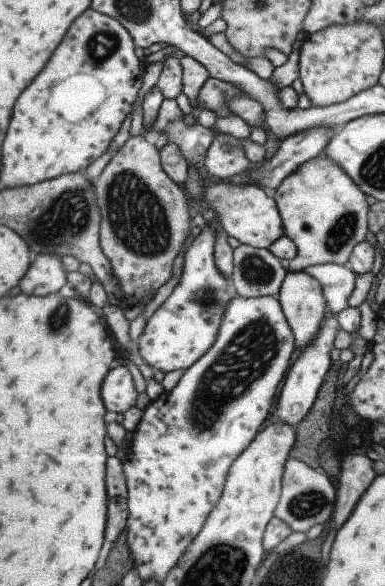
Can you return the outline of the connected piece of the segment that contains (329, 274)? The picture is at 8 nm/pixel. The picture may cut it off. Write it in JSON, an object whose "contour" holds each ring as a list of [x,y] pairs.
{"contour":[[[326,263],[306,267],[303,271],[320,283],[325,308],[332,314],[347,307],[347,300],[357,277],[351,270],[346,270],[342,265]]]}

